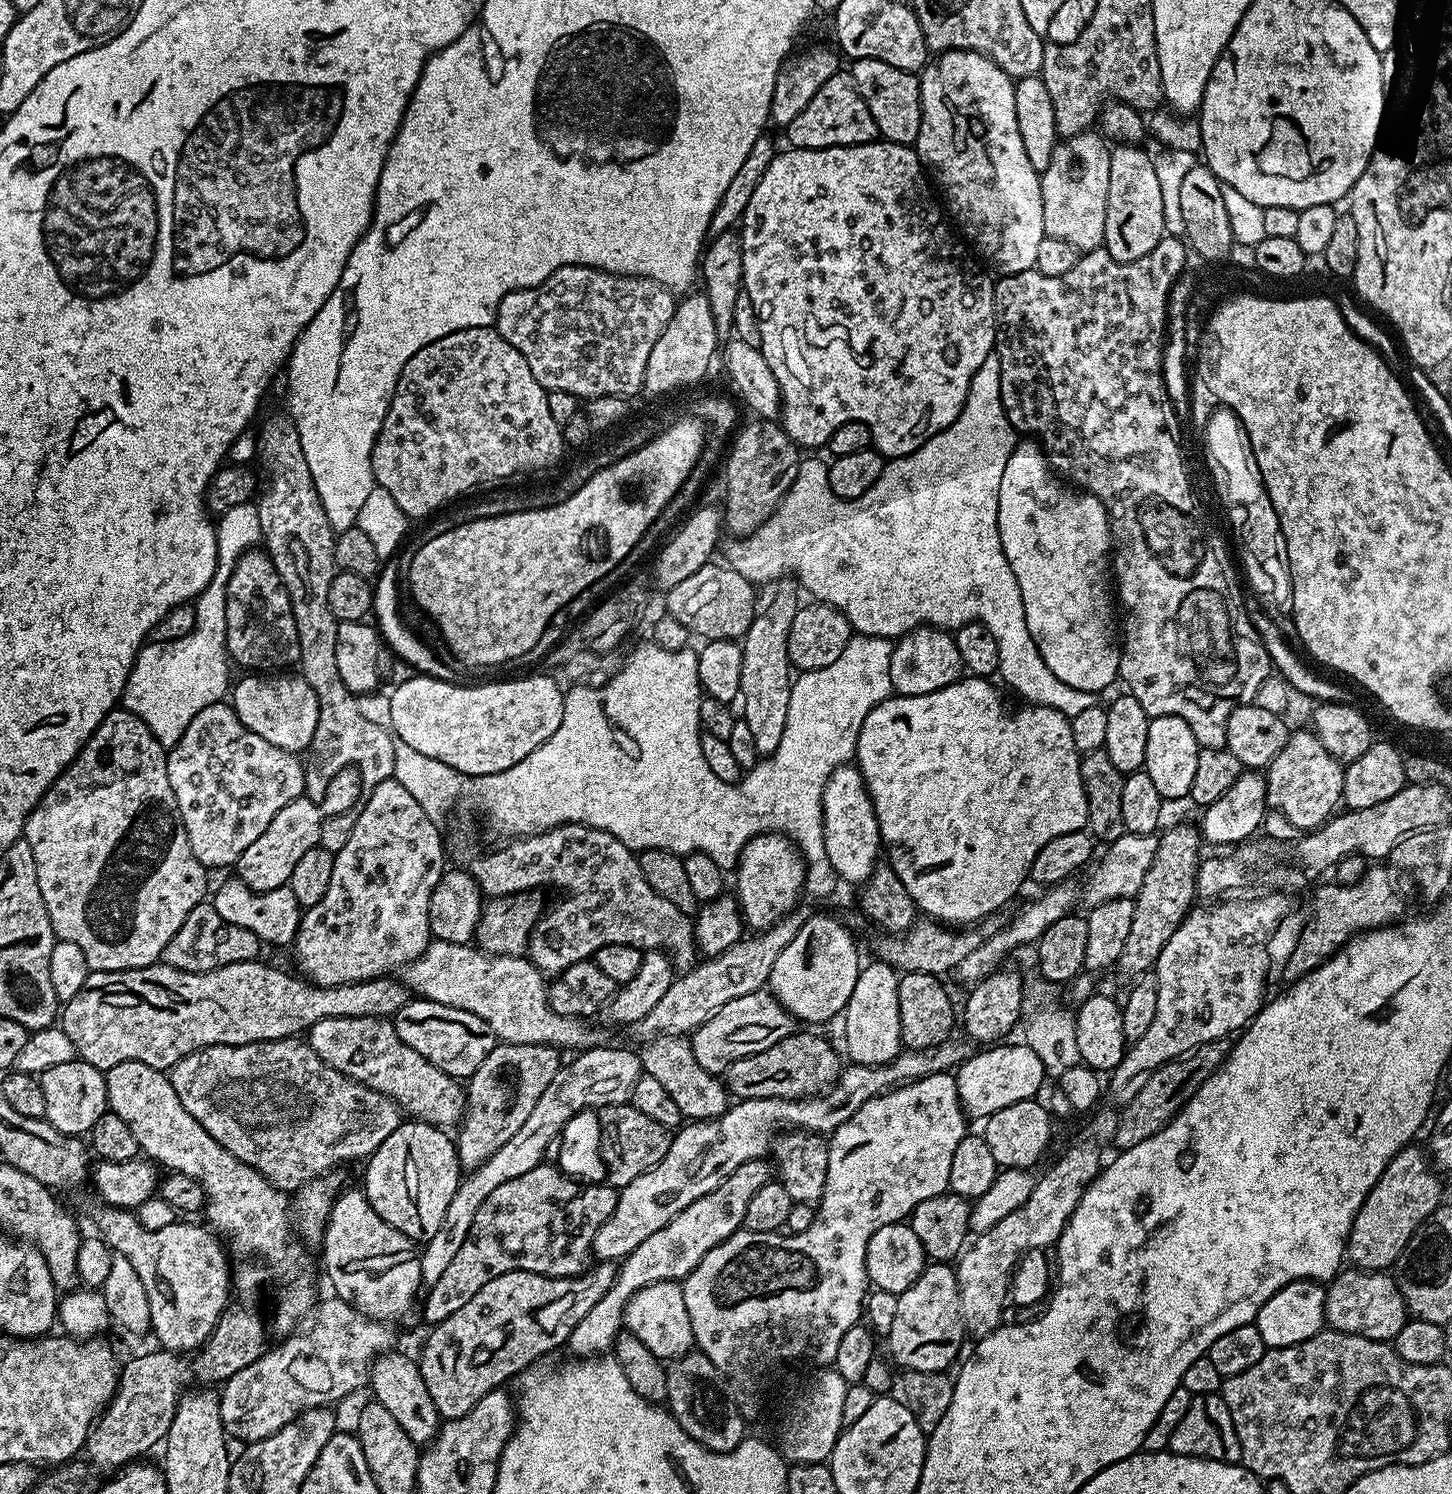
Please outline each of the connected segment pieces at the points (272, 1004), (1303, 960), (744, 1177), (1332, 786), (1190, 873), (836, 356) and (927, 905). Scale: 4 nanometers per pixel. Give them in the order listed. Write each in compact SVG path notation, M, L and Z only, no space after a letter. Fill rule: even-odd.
M257 958L246 962L234 962L230 966L222 966L218 970L210 970L209 972L187 972L166 966L163 962L157 962L145 968L131 968L125 972L89 971L84 988L78 990L78 994L74 994L74 998L63 1005L63 1030L70 1038L70 1042L74 1042L77 1057L95 1068L107 1070L118 1066L118 1062L142 1062L151 1068L171 1070L182 1058L215 1044L253 1044L259 1040L287 1040L299 1037L301 1034L307 1033L308 1029L314 1026L314 1022L322 1022L322 1018L366 1018L367 1016L392 1018L395 1017L398 1010L402 1010L402 1006L408 1004L410 999L410 990L397 979L394 981L388 980L389 978L381 978L366 980L363 984L339 984L333 988L327 988L321 984L314 984L307 978L301 978L299 975L296 975L297 977L291 976L288 972L271 968L270 965L263 964L262 961L263 959Z
M1384 866L1365 867L1362 878L1353 884L1331 882L1324 884L1312 896L1312 921L1308 929L1300 936L1292 957L1288 960L1288 968L1297 977L1313 972L1319 964L1323 964L1339 948L1353 936L1368 932L1371 928L1382 928L1403 917L1404 904L1398 893L1392 889L1392 880Z
M764 1158L738 1166L738 1170L734 1170L734 1174L726 1177L717 1188L710 1190L710 1194L698 1198L698 1202L690 1202L690 1206L686 1206L682 1214L666 1222L662 1230L650 1234L646 1242L639 1244L629 1256L624 1257L617 1267L610 1290L606 1290L606 1294L598 1298L594 1310L590 1310L590 1314L586 1314L586 1318L582 1318L578 1326L574 1326L566 1341L566 1348L569 1348L572 1354L607 1353L604 1351L607 1348L609 1351L615 1345L616 1337L625 1327L624 1311L630 1298L634 1298L638 1290L654 1282L684 1281L694 1270L694 1266L698 1266L698 1262L702 1262L702 1258L706 1258L706 1254L714 1250L714 1246L741 1231L750 1198L754 1198L754 1194L762 1190L762 1186L770 1183L768 1168L770 1172L769 1161Z
M1293 731L1286 746L1278 750L1266 769L1267 807L1272 812L1281 812L1294 827L1304 828L1300 830L1319 828L1341 803L1344 770L1345 765L1332 757L1326 746L1322 746L1315 732Z
M1188 824L1166 828L1160 836L1154 862L1150 862L1150 870L1146 872L1146 882L1142 882L1142 890L1138 890L1134 898L1134 922L1130 922L1130 934L1122 945L1122 954L1118 954L1118 962L1114 966L1114 972L1127 982L1135 981L1155 969L1158 954L1162 954L1162 946L1166 946L1170 934L1178 930L1185 916L1192 911L1197 897L1196 871L1200 868L1202 859L1201 829L1196 826L1191 828Z
M877 138L870 144L847 144L841 148L789 147L787 151L788 152L784 152L784 150L777 151L776 156L770 162L770 166L766 166L766 174L762 174L762 182L758 182L758 186L754 189L754 194L750 198L750 203L746 205L744 217L741 218L738 225L740 245L742 246L742 270L744 271L743 291L750 294L750 302L754 302L754 310L760 319L760 353L764 355L766 362L770 366L770 370L774 372L774 378L778 380L784 433L801 449L807 450L807 448L812 448L808 450L820 450L827 445L830 434L834 434L834 430L838 430L838 426L842 426L851 420L857 420L865 424L870 430L872 444L881 456L885 458L908 456L914 450L918 450L922 447L932 436L936 436L939 432L946 430L954 423L958 418L958 414L964 408L966 398L971 393L974 374L982 366L982 362L986 362L988 355L994 351L996 342L996 302L994 299L993 277L988 277L987 274L968 257L969 249L965 247L963 243L960 243L961 245L956 244L957 233L950 227L941 205L938 203L938 200L938 205L936 205L936 200L932 197L931 190L928 189L929 177L926 175L925 165L922 163L920 155L916 153L915 147L906 144L895 144L889 140Z
M969 675L930 694L892 694L866 714L856 743L854 764L865 782L869 798L872 799L874 814L880 827L880 839L886 852L888 848L887 863L891 864L898 878L902 878L902 886L906 886L917 909L925 917L945 926L972 926L985 920L987 916L997 915L1003 904L1008 904L1015 898L1016 891L1023 886L1024 880L1026 884L1038 850L1042 850L1042 846L1046 846L1050 838L1058 838L1058 834L1079 832L1088 823L1086 794L1080 773L1081 753L1077 752L1074 746L1071 719L1063 716L1058 710L1037 704L1020 706L1024 708L1008 713L1004 709L1004 700L1000 697L999 690L992 683L991 679Z

